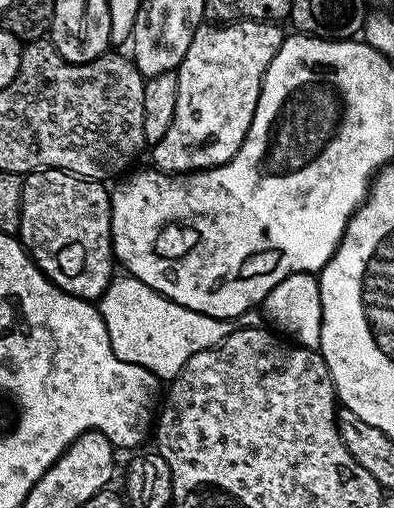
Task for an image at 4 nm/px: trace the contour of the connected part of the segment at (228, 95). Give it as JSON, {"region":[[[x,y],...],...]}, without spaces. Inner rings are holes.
{"region":[[[266,20],[199,25],[177,69],[179,85],[173,122],[165,138],[150,149],[154,167],[172,174],[201,172],[229,162],[237,154],[253,122],[269,62],[273,62],[285,39],[285,32],[279,28],[278,23]]]}

